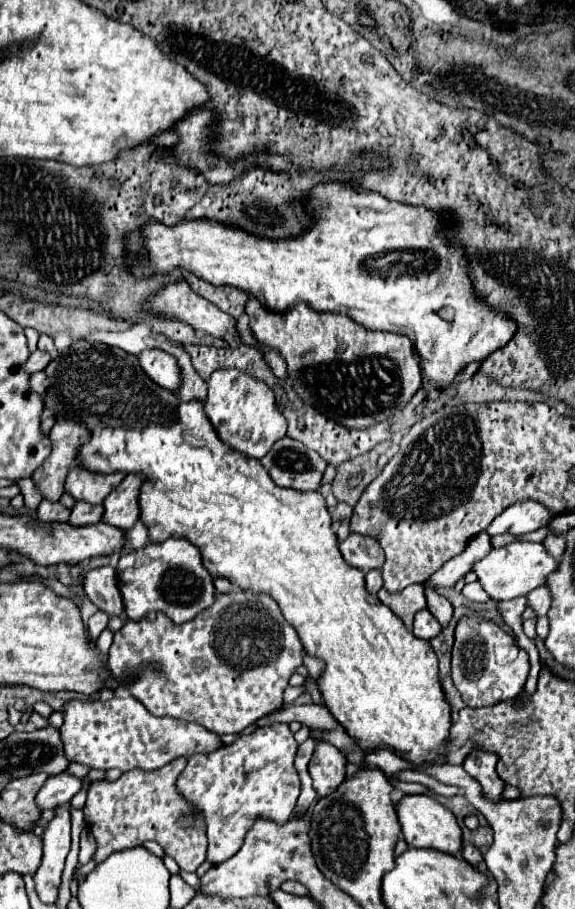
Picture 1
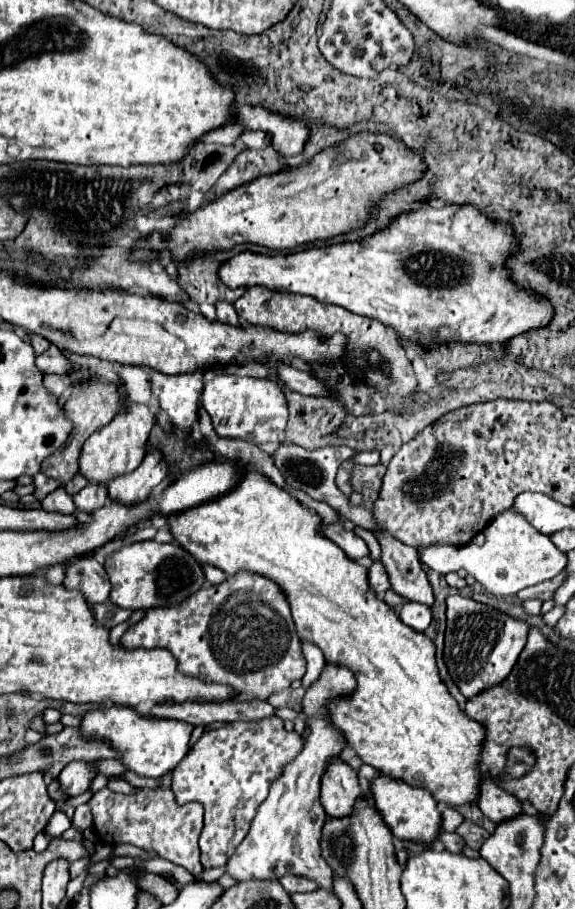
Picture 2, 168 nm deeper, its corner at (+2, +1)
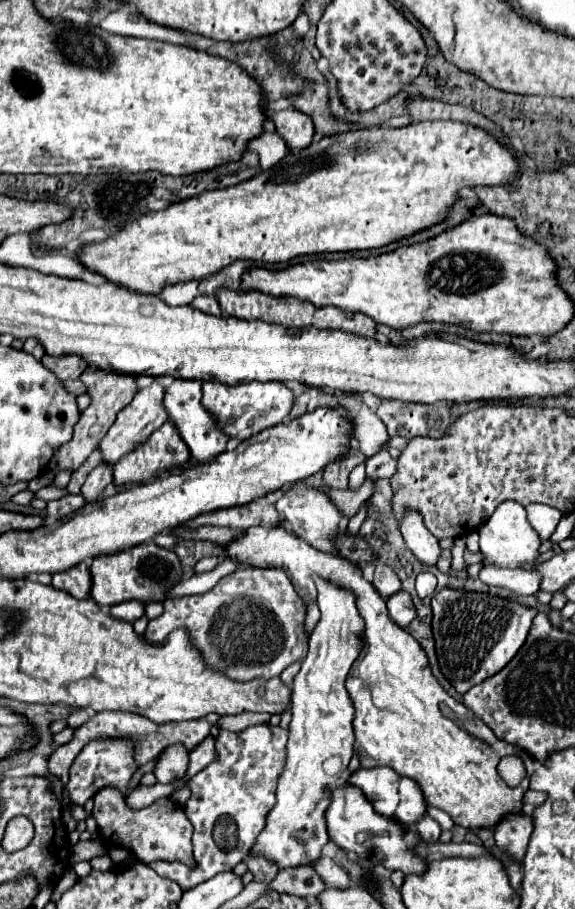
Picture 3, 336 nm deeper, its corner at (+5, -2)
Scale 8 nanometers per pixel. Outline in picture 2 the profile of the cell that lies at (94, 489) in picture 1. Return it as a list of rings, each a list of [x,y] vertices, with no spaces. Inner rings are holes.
[[[131,402],[107,426],[99,428],[97,432],[93,432],[87,438],[83,452],[81,452],[81,458],[79,458],[79,464],[81,464],[79,472],[89,482],[107,484],[115,476],[135,470],[145,456],[145,446],[149,442],[149,434],[151,434],[153,426],[155,426],[155,412],[149,406],[141,406],[141,404]]]

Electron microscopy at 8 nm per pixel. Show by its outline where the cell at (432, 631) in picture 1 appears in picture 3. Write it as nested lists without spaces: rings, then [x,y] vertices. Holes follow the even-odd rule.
[[[398,591],[388,599],[388,613],[394,623],[400,627],[408,627],[416,619],[416,607],[412,603],[412,597],[408,591]]]

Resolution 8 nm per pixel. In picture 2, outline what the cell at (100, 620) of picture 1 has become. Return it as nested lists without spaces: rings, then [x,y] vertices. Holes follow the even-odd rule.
[[[113,602],[99,604],[99,606],[93,608],[93,612],[95,612],[97,622],[103,624],[103,626],[107,626],[107,628],[113,628],[113,626],[117,626],[117,624],[121,624],[121,622],[127,622],[129,616],[133,614],[131,610],[123,610],[123,608],[119,608],[119,606],[115,606]]]

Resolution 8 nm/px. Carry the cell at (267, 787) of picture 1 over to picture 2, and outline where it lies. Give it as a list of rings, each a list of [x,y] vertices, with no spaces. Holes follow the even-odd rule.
[[[277,716],[251,722],[237,720],[203,734],[193,750],[179,762],[171,780],[177,804],[199,802],[205,808],[205,826],[199,838],[203,868],[227,864],[231,852],[243,842],[243,836],[247,836],[255,808],[269,796],[271,782],[283,772],[287,762],[295,760],[301,746],[303,738],[297,732],[287,732],[283,720]]]

